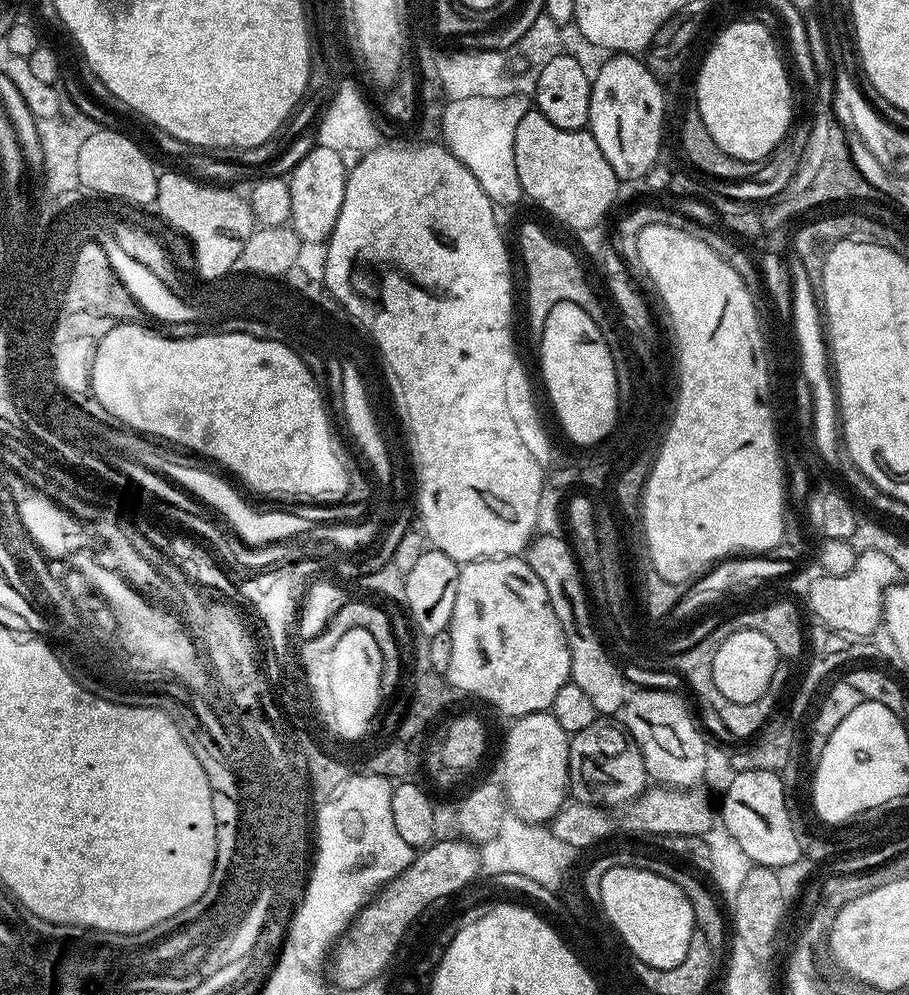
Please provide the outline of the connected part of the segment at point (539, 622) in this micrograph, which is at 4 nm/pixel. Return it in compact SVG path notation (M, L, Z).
M497 556L495 558L481 558L469 560L460 564L458 574L458 594L454 594L454 614L452 623L447 629L450 634L450 666L446 673L449 683L457 693L469 692L488 704L493 704L500 712L505 712L508 718L529 716L535 712L546 712L551 709L558 690L570 683L572 671L570 670L570 646L566 642L566 634L562 630L562 622L558 622L558 614L554 614L554 606L550 606L550 598L546 594L546 586L538 579L538 574L530 570L527 559L520 556Z

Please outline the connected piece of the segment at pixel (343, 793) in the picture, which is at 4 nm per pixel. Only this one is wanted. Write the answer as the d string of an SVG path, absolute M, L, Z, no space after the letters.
M353 774L314 814L314 859L310 864L304 896L292 914L286 937L286 945L295 951L295 956L307 970L320 968L323 964L325 967L334 945L351 927L364 905L384 885L400 876L414 859L414 849L398 834L394 826L394 814L390 814L393 781L386 777L363 775Z

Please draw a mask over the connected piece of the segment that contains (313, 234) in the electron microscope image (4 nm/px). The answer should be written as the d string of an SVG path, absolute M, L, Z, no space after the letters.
M321 146L312 147L306 154L306 158L302 158L298 166L290 170L287 181L292 211L290 227L300 235L305 245L323 245L338 222L338 214L342 210L342 198L348 181L348 172L342 166L340 153Z

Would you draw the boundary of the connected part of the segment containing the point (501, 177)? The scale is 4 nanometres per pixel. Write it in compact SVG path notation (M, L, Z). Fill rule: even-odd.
M517 94L502 98L462 98L448 100L444 104L444 116L441 122L443 143L449 152L453 152L459 158L462 166L466 166L466 170L470 170L474 178L478 178L478 186L482 186L484 193L496 206L516 204L519 200L525 199L522 182L518 182L518 170L514 166L514 130L518 130L518 122L522 122L522 118L530 110L529 101L527 104L524 100L527 99Z

